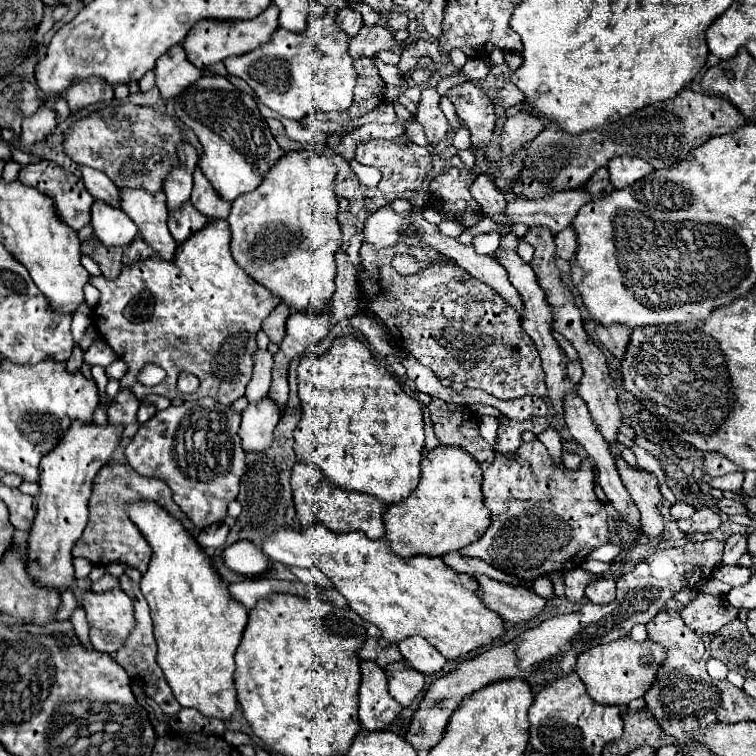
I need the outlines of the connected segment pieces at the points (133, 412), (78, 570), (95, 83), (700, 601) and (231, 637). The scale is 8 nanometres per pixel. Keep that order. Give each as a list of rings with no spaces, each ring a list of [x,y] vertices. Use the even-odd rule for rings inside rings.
[[[119,390],[117,396],[111,400],[109,408],[107,408],[107,416],[111,424],[123,424],[129,426],[133,422],[137,422],[137,408],[139,408],[139,400],[133,396],[131,390]]]
[[[80,557],[73,559],[73,566],[74,566],[76,579],[87,578],[93,568],[91,562],[89,562],[85,558],[80,558]]]
[[[85,78],[85,82],[73,82],[73,86],[69,86],[65,100],[71,112],[77,112],[93,102],[113,100],[113,86],[105,86],[101,78]]]
[[[697,594],[687,606],[681,608],[683,622],[697,634],[715,634],[721,626],[735,620],[735,610],[723,596]]]
[[[147,500],[129,502],[125,510],[131,522],[139,528],[139,532],[153,550],[151,562],[147,566],[147,572],[141,574],[139,586],[151,610],[155,642],[157,642],[157,664],[161,666],[181,706],[195,708],[205,716],[215,716],[225,720],[237,708],[235,682],[233,682],[233,672],[235,672],[233,656],[247,624],[247,610],[245,606],[241,606],[241,602],[233,602],[233,598],[229,598],[227,582],[213,566],[213,558],[205,552],[205,548],[201,548],[195,542],[195,538],[181,524],[181,520],[177,520],[165,508],[161,508],[161,504]]]

